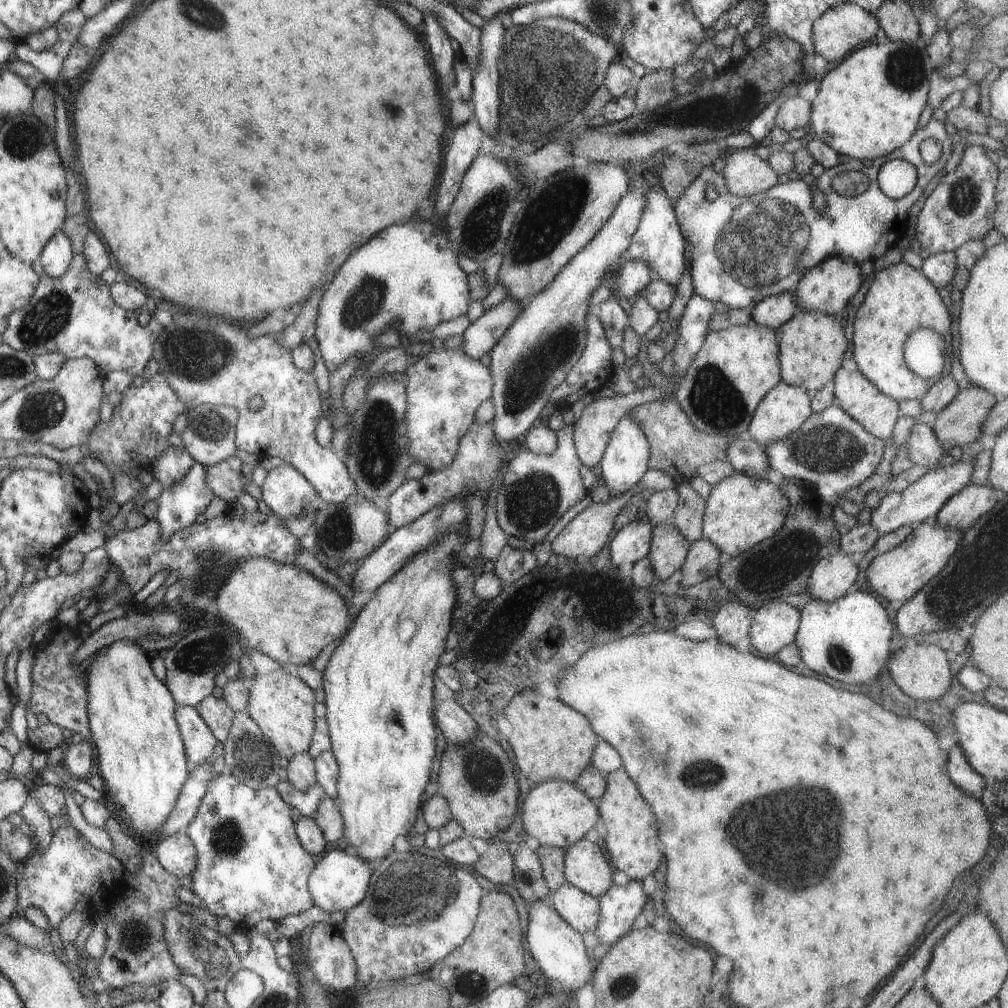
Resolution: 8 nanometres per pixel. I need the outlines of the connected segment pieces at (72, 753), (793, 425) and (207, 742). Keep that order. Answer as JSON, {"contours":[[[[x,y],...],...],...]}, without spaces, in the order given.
{"contours":[[[[84,740],[79,744],[68,742],[64,746],[62,765],[71,776],[87,779],[95,772],[94,745]]],[[[780,381],[762,399],[752,415],[745,436],[754,439],[757,443],[769,445],[776,441],[786,439],[811,415],[811,398],[807,392],[796,385],[789,385]]],[[[177,706],[175,719],[183,740],[184,752],[189,772],[212,756],[216,748],[216,738],[196,707]]]]}

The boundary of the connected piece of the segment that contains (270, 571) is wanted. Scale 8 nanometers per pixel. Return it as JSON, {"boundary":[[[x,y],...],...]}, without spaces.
{"boundary":[[[248,557],[242,559],[238,564],[232,569],[232,572],[227,576],[227,579],[223,582],[220,590],[215,596],[216,606],[218,606],[218,617],[220,620],[224,621],[228,625],[239,633],[241,638],[244,640],[244,644],[250,648],[250,650],[260,651],[262,654],[268,655],[275,661],[280,663],[280,666],[287,666],[292,669],[297,668],[300,665],[312,664],[320,651],[326,647],[328,644],[333,642],[333,640],[339,636],[345,635],[347,630],[351,626],[350,612],[348,611],[348,606],[346,606],[345,598],[340,595],[338,590],[331,587],[314,575],[303,571],[297,565],[287,565],[276,561],[273,561],[270,557]]]}

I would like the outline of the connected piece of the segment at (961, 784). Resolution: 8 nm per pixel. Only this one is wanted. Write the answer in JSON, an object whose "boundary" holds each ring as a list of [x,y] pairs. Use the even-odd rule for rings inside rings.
{"boundary":[[[958,744],[952,746],[950,754],[948,754],[948,776],[960,790],[964,790],[968,794],[974,794],[974,792],[982,790],[984,780],[986,780],[972,768],[964,751]]]}

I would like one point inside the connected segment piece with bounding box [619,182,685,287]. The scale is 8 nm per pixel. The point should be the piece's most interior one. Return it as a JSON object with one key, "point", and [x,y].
{"point":[658,240]}

